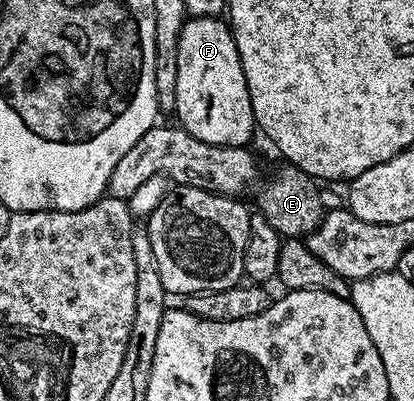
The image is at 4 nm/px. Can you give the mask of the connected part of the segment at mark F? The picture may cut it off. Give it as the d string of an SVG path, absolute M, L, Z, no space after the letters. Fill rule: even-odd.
M192 16L185 22L177 42L177 98L173 111L179 115L178 123L183 129L193 134L193 138L201 138L201 142L234 148L252 143L251 135L257 132L253 102L249 98L249 86L245 82L245 70L241 70L241 58L237 54L235 39L230 27L222 19Z

